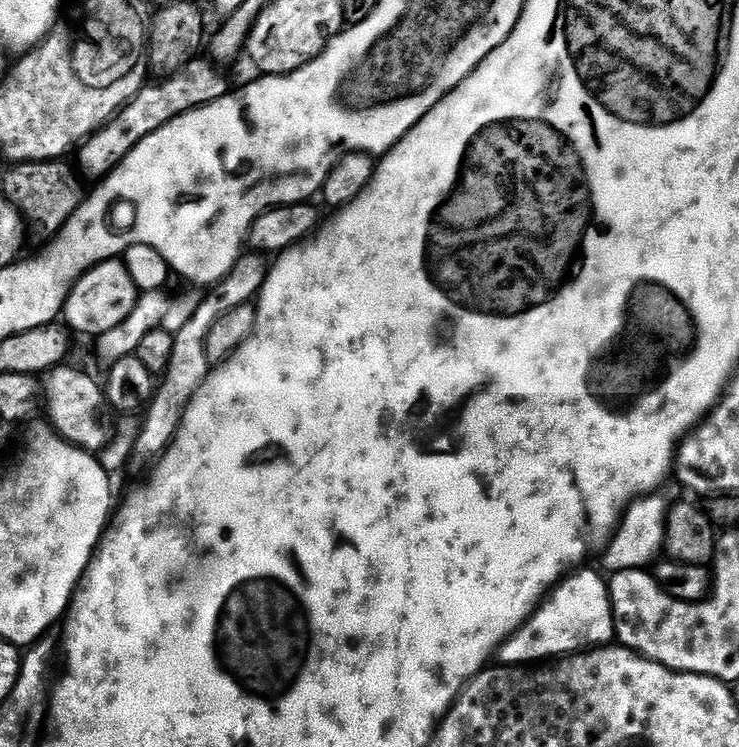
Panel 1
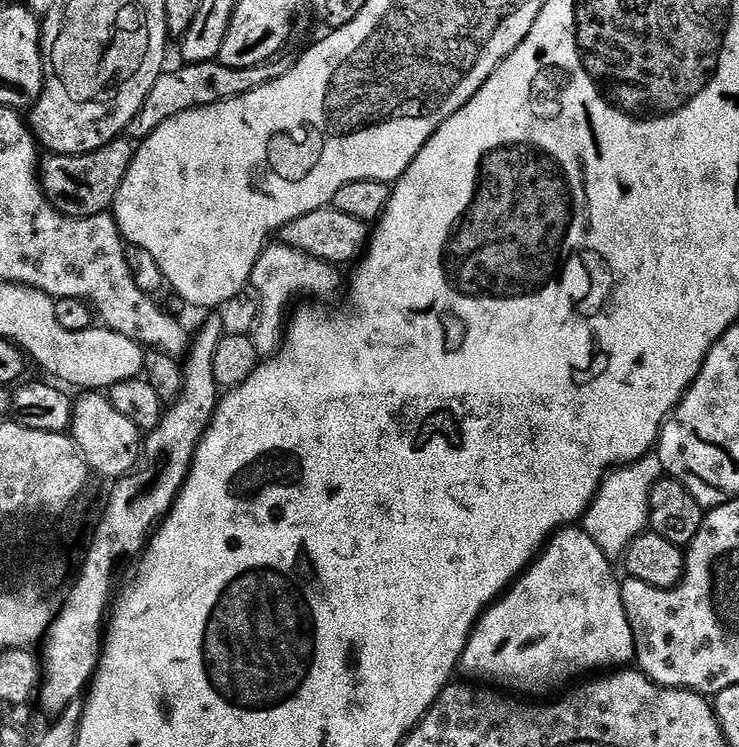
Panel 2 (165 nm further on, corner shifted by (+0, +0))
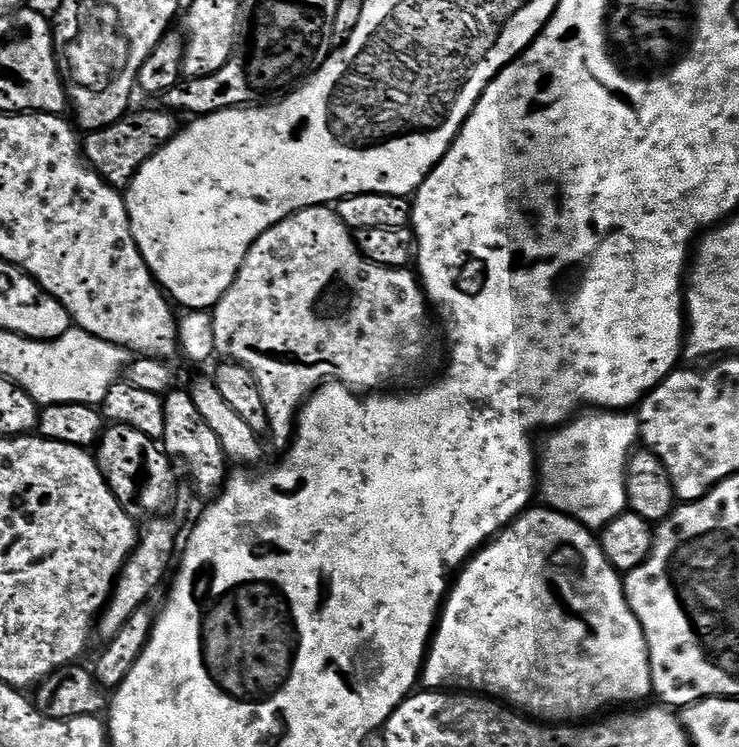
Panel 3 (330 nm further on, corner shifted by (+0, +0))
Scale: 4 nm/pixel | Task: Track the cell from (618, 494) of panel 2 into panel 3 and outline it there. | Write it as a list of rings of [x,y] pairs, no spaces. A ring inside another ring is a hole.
[[[588,410],[549,436],[538,456],[538,492],[547,507],[593,530],[629,511],[628,461],[642,440],[639,415],[628,410]]]

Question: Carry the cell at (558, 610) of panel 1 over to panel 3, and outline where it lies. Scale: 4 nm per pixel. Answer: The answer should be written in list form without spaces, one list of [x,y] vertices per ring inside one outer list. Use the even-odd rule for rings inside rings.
[[[529,507],[527,512],[523,512],[518,519],[512,521],[499,536],[493,536],[453,579],[448,589],[448,599],[444,601],[444,607],[440,610],[436,631],[432,633],[432,643],[428,645],[428,656],[424,660],[422,673],[423,687],[428,690],[451,690],[457,694],[479,694],[497,702],[505,700],[506,703],[513,704],[508,706],[519,710],[525,717],[535,718],[540,722],[576,722],[581,718],[592,718],[603,713],[608,710],[603,708],[608,708],[611,704],[632,706],[635,705],[632,704],[635,700],[651,697],[652,671],[646,634],[626,602],[621,573],[617,572],[614,566],[610,566],[593,529],[585,528],[574,518],[555,512],[553,508],[536,507]]]

